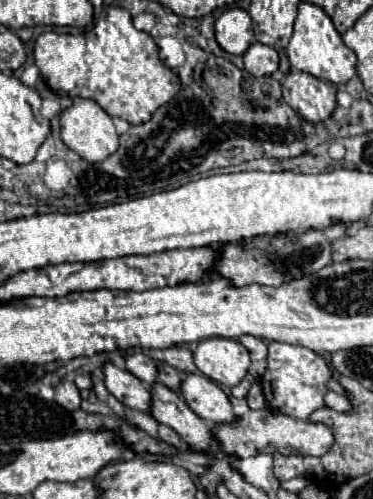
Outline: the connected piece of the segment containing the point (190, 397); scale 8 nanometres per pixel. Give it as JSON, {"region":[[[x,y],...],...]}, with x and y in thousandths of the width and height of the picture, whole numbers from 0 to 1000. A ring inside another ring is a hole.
{"region":[[[499,749],[483,770],[483,790],[493,790],[493,802],[515,826],[563,850],[606,850],[633,842],[611,794],[558,754]]]}

